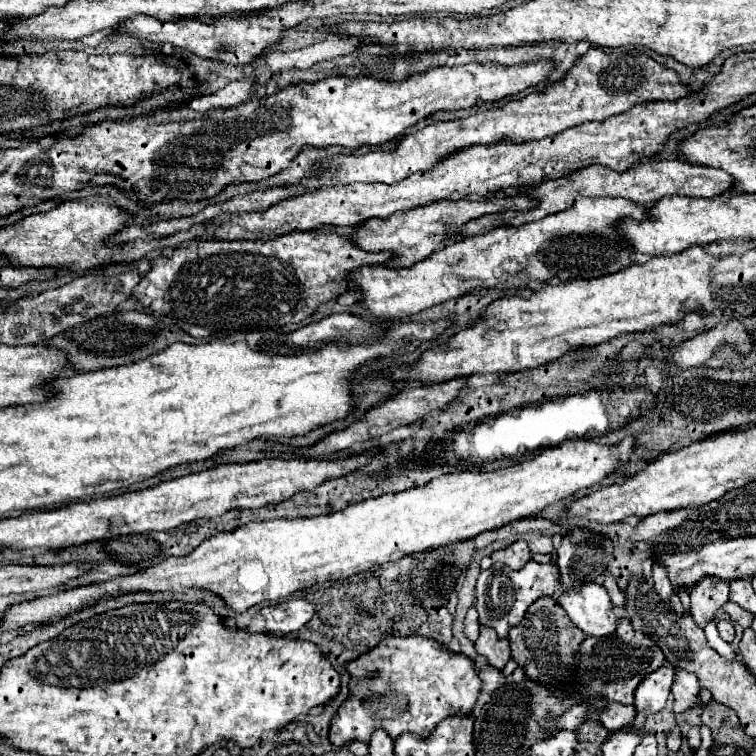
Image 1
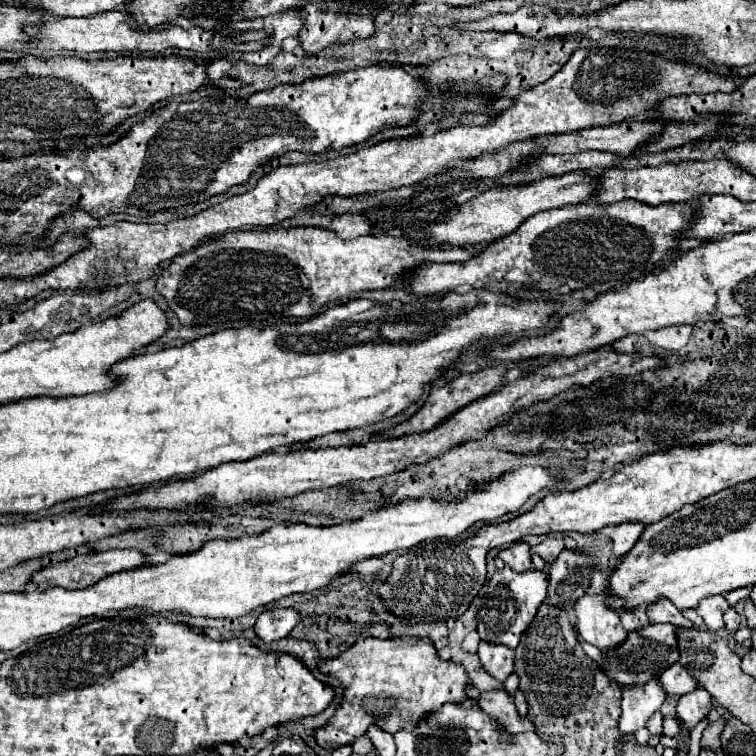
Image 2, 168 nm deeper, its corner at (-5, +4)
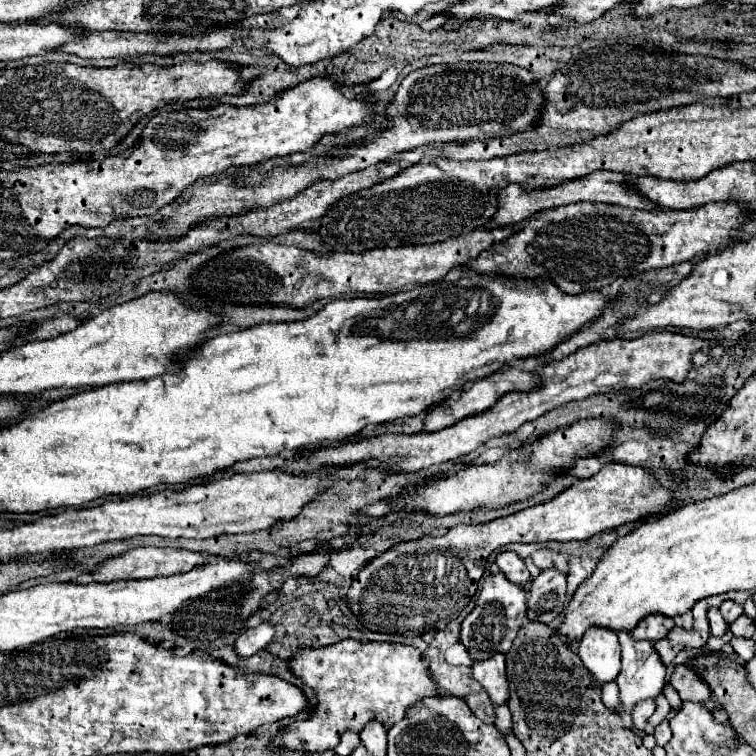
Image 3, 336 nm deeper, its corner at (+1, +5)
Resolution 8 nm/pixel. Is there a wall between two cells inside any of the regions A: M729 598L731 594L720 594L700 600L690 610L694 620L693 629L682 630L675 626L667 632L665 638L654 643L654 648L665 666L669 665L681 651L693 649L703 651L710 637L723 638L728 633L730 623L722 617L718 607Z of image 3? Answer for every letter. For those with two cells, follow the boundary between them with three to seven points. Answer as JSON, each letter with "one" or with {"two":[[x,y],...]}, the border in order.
{"A":{"two":[[717,608],[713,606],[707,611],[710,633],[712,635]]}}

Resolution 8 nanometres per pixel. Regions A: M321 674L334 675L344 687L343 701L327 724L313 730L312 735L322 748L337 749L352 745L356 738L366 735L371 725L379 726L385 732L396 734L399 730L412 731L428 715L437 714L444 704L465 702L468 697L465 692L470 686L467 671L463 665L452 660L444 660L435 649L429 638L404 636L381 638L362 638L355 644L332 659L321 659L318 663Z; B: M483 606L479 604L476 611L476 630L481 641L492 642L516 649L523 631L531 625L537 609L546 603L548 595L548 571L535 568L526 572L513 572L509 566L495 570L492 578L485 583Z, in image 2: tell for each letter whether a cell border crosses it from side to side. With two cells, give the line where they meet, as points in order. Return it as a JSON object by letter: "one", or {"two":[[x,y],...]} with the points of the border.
{"A":"one","B":"one"}

